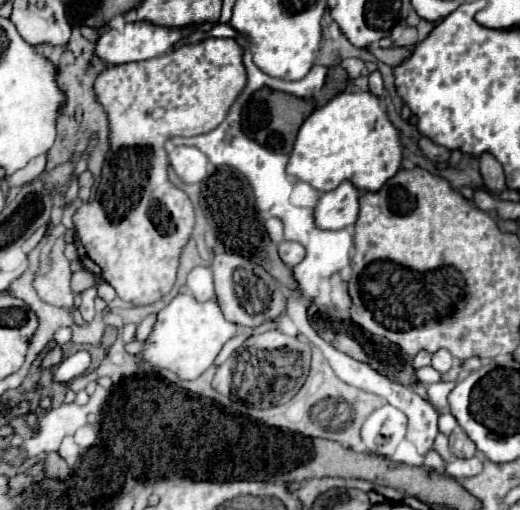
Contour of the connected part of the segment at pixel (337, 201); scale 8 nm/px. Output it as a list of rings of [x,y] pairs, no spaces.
[[[346,180],[338,188],[324,192],[314,206],[314,224],[320,230],[342,230],[358,218],[358,190]]]

